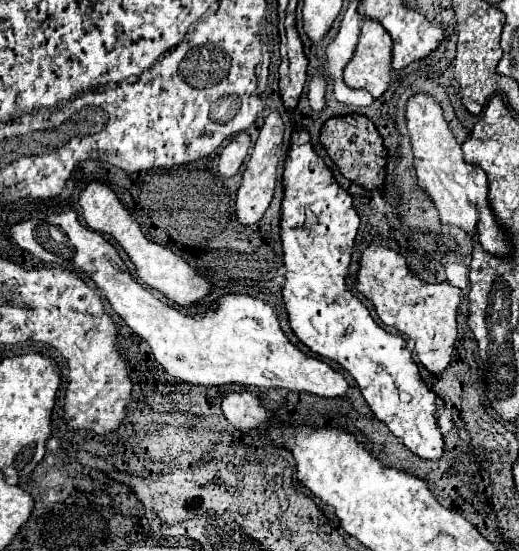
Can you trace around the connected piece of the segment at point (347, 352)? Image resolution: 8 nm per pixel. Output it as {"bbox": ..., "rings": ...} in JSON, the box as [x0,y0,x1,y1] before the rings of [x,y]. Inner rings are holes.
{"bbox":[280,130,444,458],"rings":[[[306,130],[294,132],[288,160],[284,166],[284,200],[282,200],[282,222],[280,222],[284,266],[288,268],[282,296],[286,302],[290,328],[312,352],[316,352],[322,358],[338,362],[358,382],[358,388],[366,398],[368,406],[372,408],[374,416],[382,420],[390,428],[390,432],[398,436],[414,454],[418,454],[420,458],[440,458],[444,450],[442,434],[436,428],[436,410],[440,400],[420,378],[418,366],[412,360],[406,340],[402,336],[390,334],[384,328],[380,328],[370,316],[370,310],[362,304],[362,300],[358,300],[350,292],[346,284],[346,278],[350,274],[350,258],[352,258],[356,232],[358,232],[358,214],[352,206],[350,194],[344,192],[334,182],[332,172],[316,156],[316,152],[312,150],[308,132]],[[306,210],[312,210],[316,214],[318,222],[314,226],[306,226]]]}

